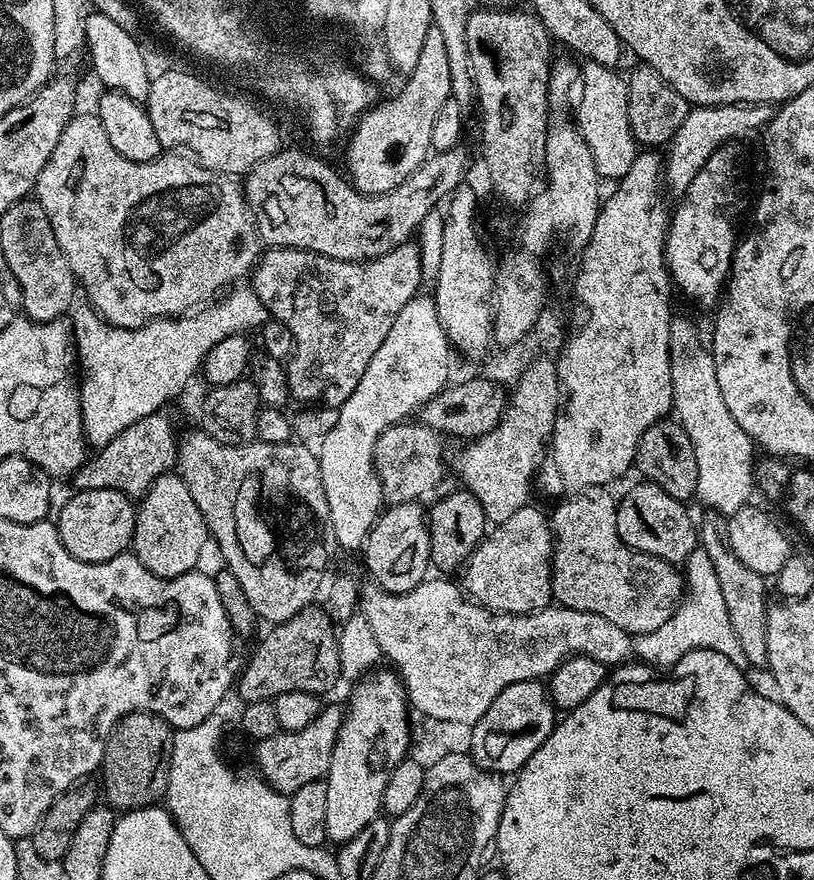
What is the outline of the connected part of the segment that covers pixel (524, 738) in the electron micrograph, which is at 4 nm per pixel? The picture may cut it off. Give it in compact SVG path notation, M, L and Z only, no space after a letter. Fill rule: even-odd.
M540 680L514 682L506 686L506 690L502 690L494 702L490 702L490 710L486 710L486 714L482 714L482 718L471 725L472 761L485 772L515 774L532 757L534 750L546 742L557 723L557 709L548 695L547 687Z

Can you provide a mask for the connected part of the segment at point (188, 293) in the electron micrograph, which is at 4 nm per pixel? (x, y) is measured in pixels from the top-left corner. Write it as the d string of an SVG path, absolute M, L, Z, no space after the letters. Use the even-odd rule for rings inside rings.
M94 114L88 116L73 115L66 129L66 147L50 154L42 174L34 189L35 199L40 201L42 210L50 218L50 226L54 226L54 238L58 238L58 246L62 246L62 254L66 254L72 275L76 277L82 292L85 292L87 303L96 309L97 314L106 323L116 328L141 328L151 320L175 318L191 313L209 302L215 301L225 290L239 285L240 280L249 275L256 267L262 255L260 231L256 229L256 218L248 200L244 196L243 187L233 177L222 176L201 166L196 159L187 154L161 154L157 160L150 162L130 162L110 146L110 138L106 138L106 130L102 130L102 122Z

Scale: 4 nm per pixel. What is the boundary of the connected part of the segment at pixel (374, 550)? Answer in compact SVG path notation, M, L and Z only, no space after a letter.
M420 502L394 504L385 507L376 519L376 525L368 531L362 555L368 572L373 576L375 587L386 592L409 592L429 575L430 534L425 505Z

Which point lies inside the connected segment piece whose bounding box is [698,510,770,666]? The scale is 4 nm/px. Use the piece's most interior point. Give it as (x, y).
(743, 590)

